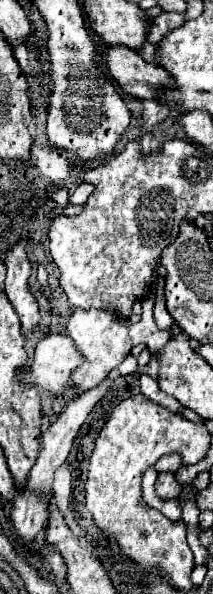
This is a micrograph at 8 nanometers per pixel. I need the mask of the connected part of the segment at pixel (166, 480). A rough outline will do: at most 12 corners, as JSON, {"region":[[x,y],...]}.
{"region":[[161,472],[157,494],[163,499],[180,496],[182,486],[174,474]]}

